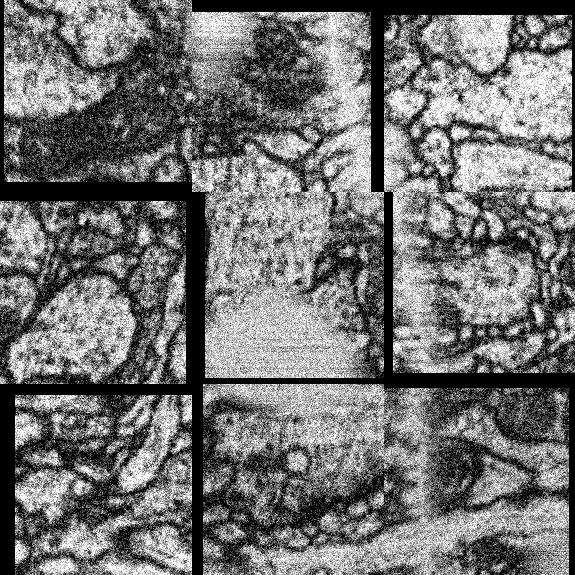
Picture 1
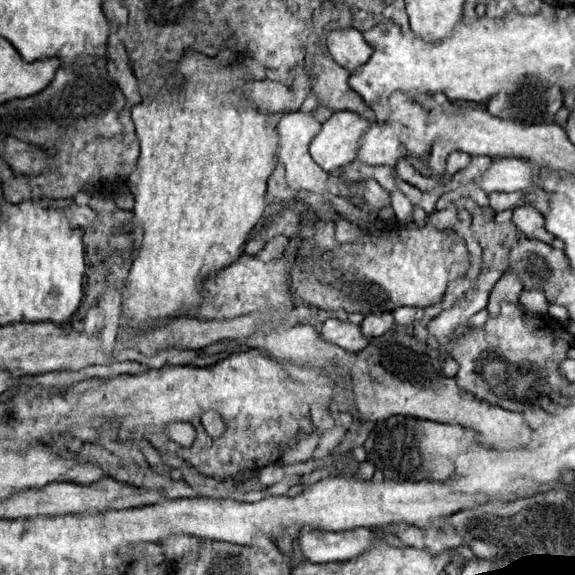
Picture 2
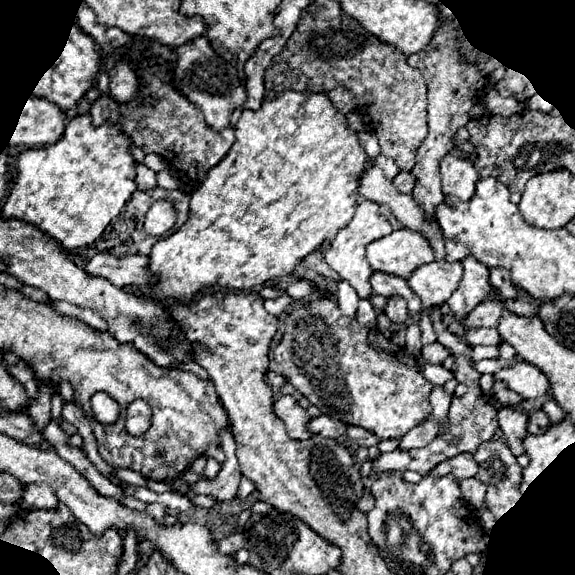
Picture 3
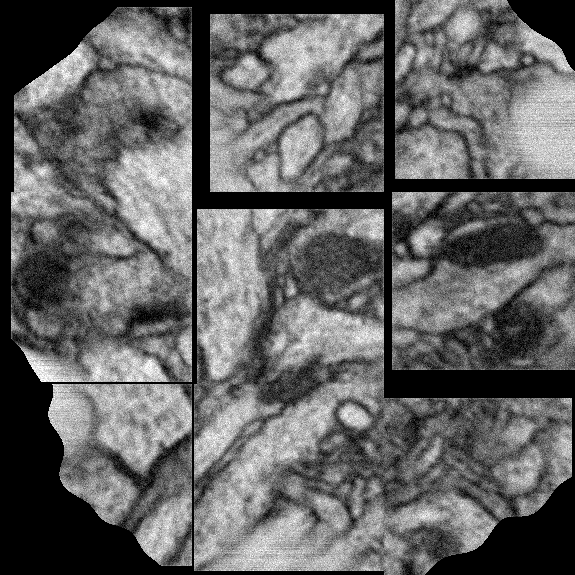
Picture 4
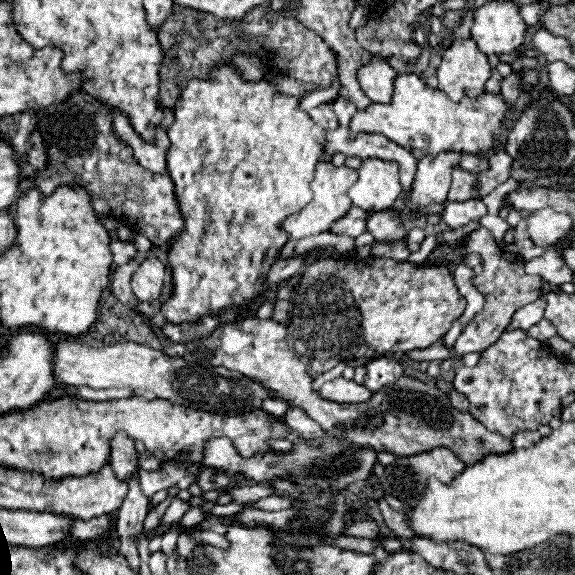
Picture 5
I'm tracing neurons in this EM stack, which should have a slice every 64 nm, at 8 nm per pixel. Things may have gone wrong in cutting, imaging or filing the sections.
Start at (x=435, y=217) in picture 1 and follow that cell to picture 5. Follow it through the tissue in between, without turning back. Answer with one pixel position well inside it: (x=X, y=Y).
(x=387, y=226)

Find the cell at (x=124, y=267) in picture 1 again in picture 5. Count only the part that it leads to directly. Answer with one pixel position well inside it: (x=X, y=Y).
(x=121, y=251)

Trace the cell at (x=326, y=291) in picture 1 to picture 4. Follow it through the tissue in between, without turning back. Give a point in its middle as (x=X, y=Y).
(x=493, y=260)

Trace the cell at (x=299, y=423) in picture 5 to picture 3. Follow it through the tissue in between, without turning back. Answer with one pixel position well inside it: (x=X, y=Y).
(x=224, y=489)

